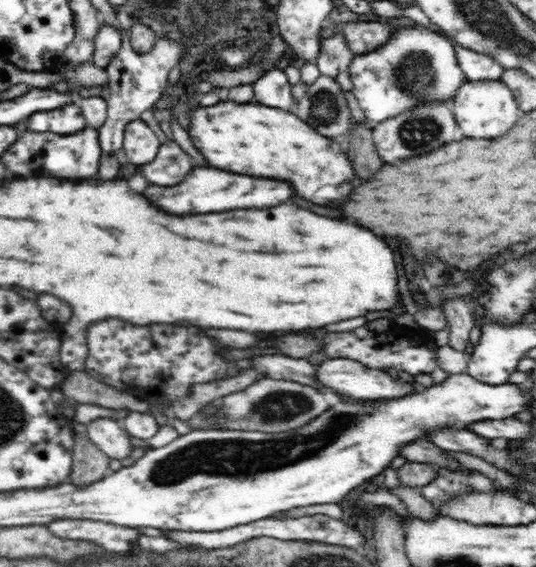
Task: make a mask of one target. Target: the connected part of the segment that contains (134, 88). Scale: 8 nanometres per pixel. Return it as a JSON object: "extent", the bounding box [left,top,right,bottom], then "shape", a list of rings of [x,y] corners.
{"extent":[97,28,186,154],"shape":[[[130,28],[121,29],[122,42],[115,57],[110,59],[107,72],[109,96],[107,96],[107,118],[104,124],[97,128],[102,154],[112,154],[123,148],[123,134],[126,124],[132,119],[140,119],[140,114],[148,110],[161,97],[168,85],[168,75],[172,68],[178,66],[186,52],[186,47],[179,42],[160,38],[152,50],[147,53],[136,52],[130,44]]]}

